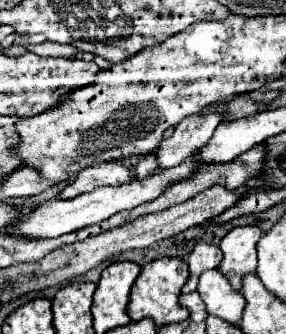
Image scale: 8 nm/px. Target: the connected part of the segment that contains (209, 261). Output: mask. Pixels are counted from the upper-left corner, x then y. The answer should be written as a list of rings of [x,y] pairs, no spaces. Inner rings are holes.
[[[200,242],[192,248],[192,252],[188,254],[188,268],[190,268],[190,278],[188,282],[184,284],[182,288],[182,294],[188,294],[188,292],[194,292],[196,286],[198,286],[198,278],[204,270],[208,268],[218,268],[222,260],[222,250],[220,246],[216,244],[206,244],[206,242]]]

